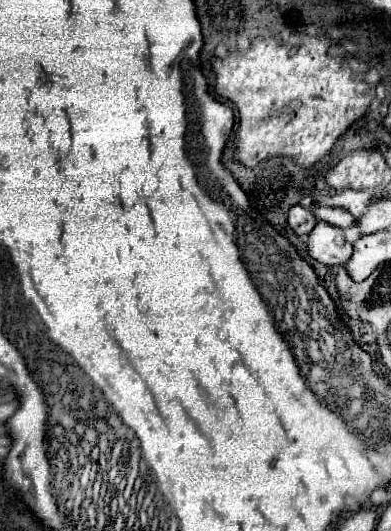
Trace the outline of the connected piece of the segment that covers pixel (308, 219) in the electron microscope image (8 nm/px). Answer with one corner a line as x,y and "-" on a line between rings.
297,204
297,206
293,206
293,208
289,210
289,220
287,220
287,224
291,226
291,230
293,230
297,236
305,236
305,234
309,234
309,232
315,228
317,220
315,220
315,216
313,216
311,210
305,210
305,208
301,208
301,206

